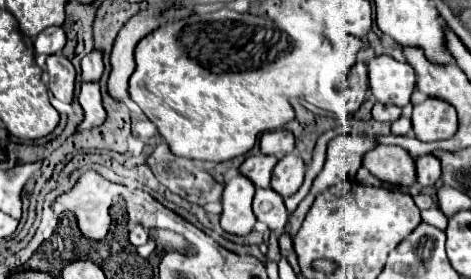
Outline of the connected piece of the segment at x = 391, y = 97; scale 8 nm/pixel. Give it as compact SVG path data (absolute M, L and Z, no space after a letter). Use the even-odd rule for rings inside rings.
M389 55L373 57L369 67L369 89L383 105L405 107L415 89L415 71L409 63L395 61Z

